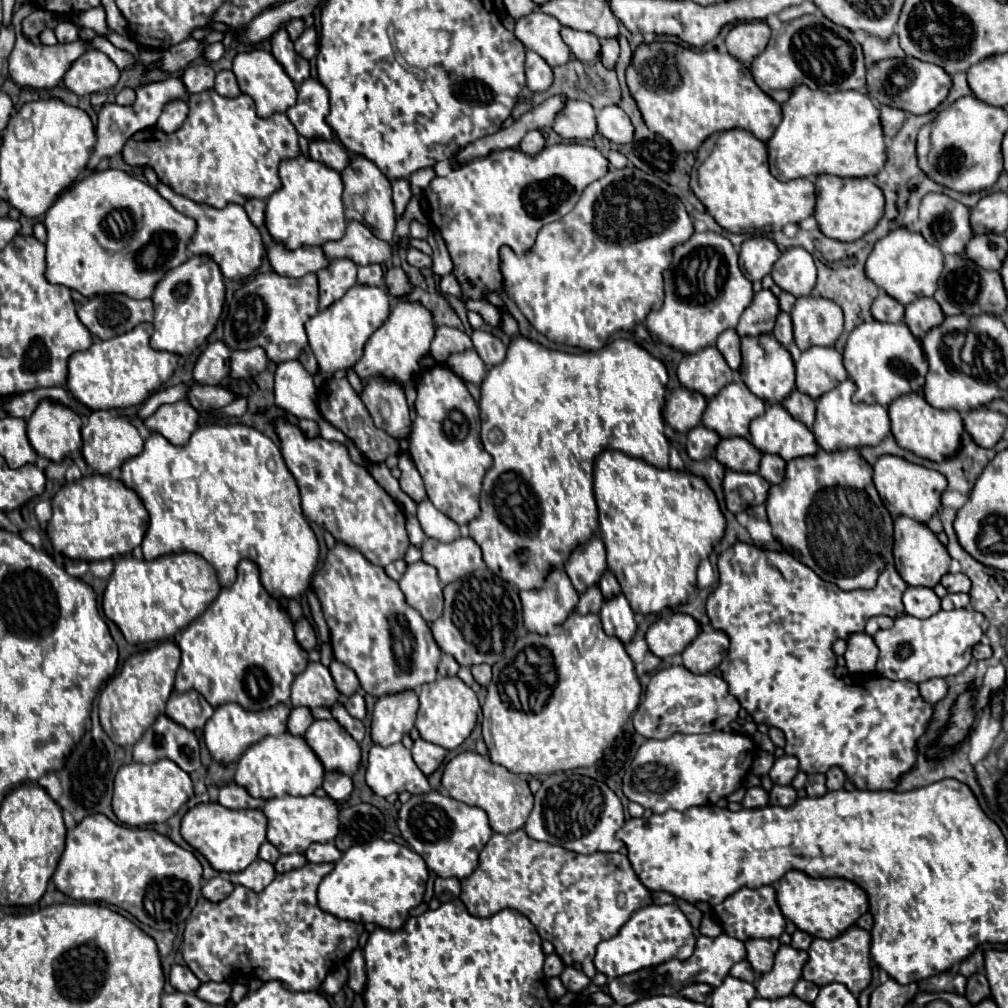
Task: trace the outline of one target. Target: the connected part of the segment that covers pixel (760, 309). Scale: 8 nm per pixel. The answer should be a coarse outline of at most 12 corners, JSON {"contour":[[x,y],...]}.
{"contour":[[762,289],[740,315],[740,337],[772,333],[778,299]]}

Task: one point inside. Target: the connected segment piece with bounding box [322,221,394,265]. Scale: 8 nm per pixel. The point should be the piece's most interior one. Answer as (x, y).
(360, 245)

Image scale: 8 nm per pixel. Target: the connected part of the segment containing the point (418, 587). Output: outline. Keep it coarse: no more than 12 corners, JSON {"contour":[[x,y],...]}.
{"contour":[[424,561],[400,579],[406,603],[428,623],[442,615],[442,583]]}

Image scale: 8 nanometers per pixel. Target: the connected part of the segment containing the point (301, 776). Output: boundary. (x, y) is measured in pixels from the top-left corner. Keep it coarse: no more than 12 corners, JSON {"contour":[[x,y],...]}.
{"contour":[[266,737],[240,757],[252,797],[312,795],[324,767],[304,737]]}

